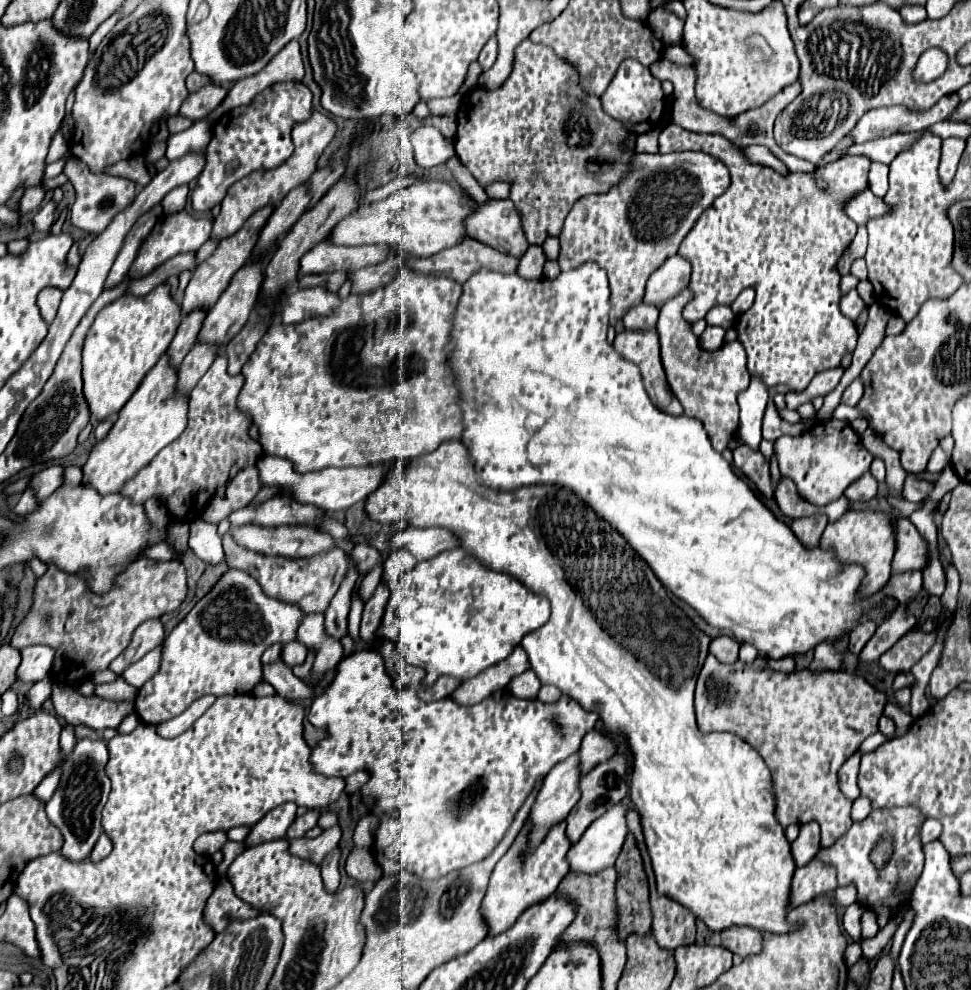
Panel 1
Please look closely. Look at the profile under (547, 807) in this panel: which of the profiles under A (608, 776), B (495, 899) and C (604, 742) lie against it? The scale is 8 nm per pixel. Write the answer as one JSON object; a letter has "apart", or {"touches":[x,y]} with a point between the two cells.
{"A":{"touches":[578,800]},"B":{"touches":[544,834]},"C":{"touches":[579,763]}}

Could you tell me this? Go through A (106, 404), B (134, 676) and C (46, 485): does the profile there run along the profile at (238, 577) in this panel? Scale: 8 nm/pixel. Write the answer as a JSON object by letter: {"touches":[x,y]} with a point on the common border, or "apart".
{"A":"apart","B":{"touches":[158,668]},"C":"apart"}

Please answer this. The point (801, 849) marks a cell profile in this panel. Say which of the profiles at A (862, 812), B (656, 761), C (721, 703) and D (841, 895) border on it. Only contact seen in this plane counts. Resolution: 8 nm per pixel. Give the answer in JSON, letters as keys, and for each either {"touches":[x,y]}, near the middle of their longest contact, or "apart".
{"A":"apart","B":{"touches":[792,855]},"C":{"touches":[819,830]},"D":"apart"}

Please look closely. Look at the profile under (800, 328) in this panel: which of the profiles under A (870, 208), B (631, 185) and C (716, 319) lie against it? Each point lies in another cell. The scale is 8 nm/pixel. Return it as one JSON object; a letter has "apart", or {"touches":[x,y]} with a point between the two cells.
{"A":{"touches":[845,204]},"B":{"touches":[717,197]},"C":{"touches":[714,306]}}

